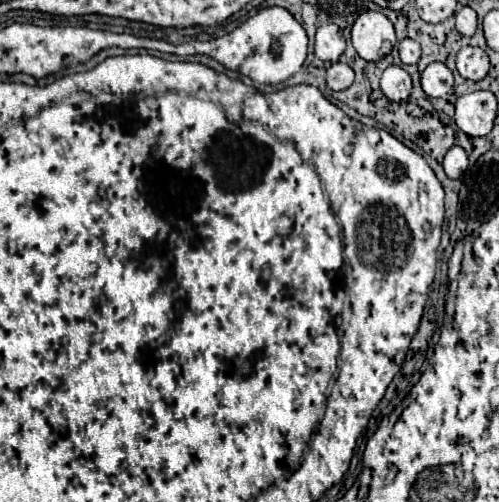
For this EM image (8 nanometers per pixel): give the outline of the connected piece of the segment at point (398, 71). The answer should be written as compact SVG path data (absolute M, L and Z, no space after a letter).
M388 66L382 72L380 86L382 86L382 92L386 94L386 98L392 100L392 102L406 100L410 96L410 92L412 92L410 74L402 66Z

